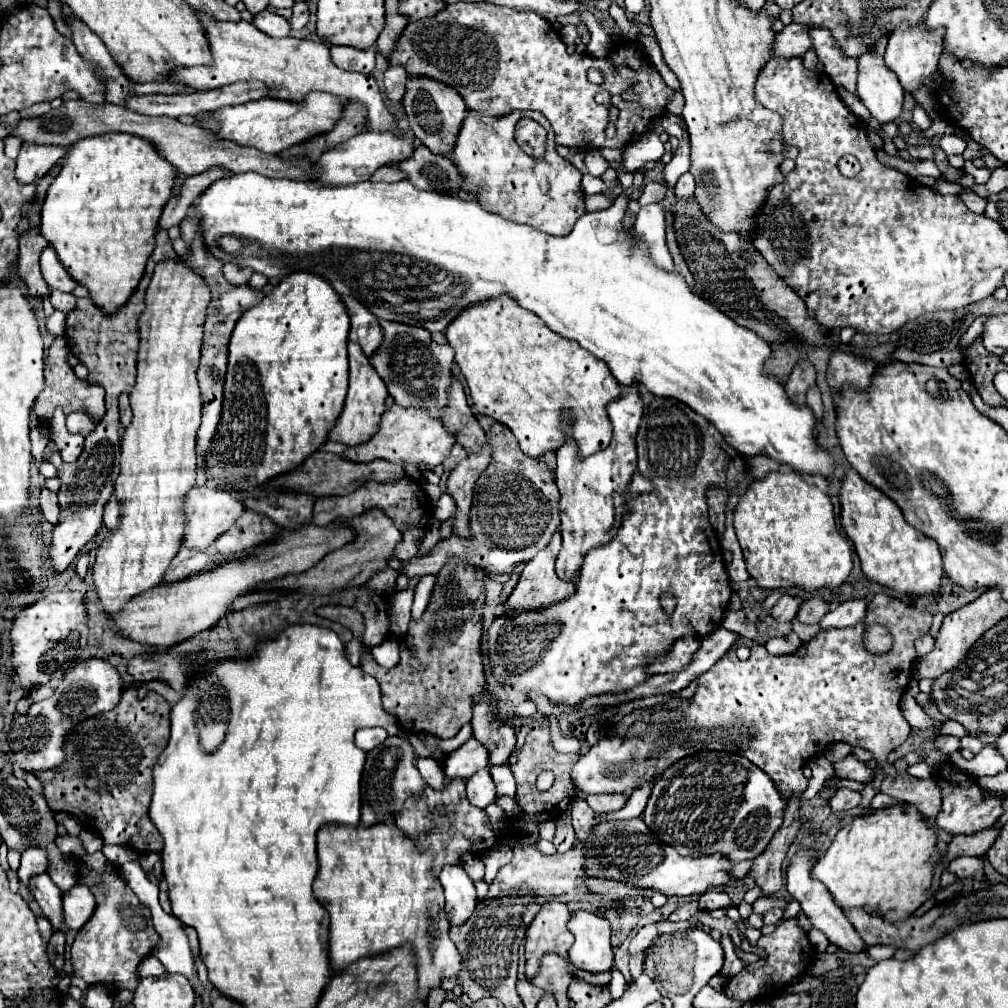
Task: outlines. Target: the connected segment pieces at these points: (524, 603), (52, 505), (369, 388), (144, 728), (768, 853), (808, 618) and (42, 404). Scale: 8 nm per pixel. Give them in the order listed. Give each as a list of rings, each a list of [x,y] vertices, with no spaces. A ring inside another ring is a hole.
[[[560,532],[554,534],[552,542],[540,550],[530,562],[524,564],[520,580],[508,598],[508,606],[514,610],[542,608],[552,602],[568,598],[576,586],[574,582],[560,580],[554,572],[554,562],[560,552]]]
[[[42,490],[40,508],[42,508],[44,518],[46,518],[50,524],[56,524],[56,522],[58,522],[58,518],[60,518],[60,506],[58,506],[58,498],[56,498],[54,492]]]
[[[348,342],[348,360],[350,360],[348,396],[346,396],[342,414],[338,416],[334,428],[328,432],[328,440],[342,442],[346,446],[358,446],[358,444],[370,440],[376,434],[380,416],[386,410],[384,398],[388,396],[388,390],[386,390],[386,384],[382,382],[382,378],[378,376],[378,372],[374,370],[374,366],[370,366],[370,360],[366,358],[366,354],[362,354],[362,348],[356,342]]]
[[[126,688],[124,694],[122,694],[122,698],[120,698],[120,702],[118,702],[118,706],[116,706],[114,710],[108,710],[108,712],[102,712],[102,714],[94,716],[94,718],[84,720],[84,722],[68,736],[68,740],[66,740],[66,762],[64,762],[62,768],[52,770],[52,772],[38,772],[36,778],[44,784],[44,798],[48,800],[48,806],[50,806],[52,810],[64,810],[64,812],[76,816],[76,818],[80,820],[82,828],[100,834],[100,838],[104,840],[104,844],[126,846],[126,848],[130,848],[130,850],[134,850],[134,852],[140,852],[140,854],[142,854],[142,852],[160,852],[162,846],[164,846],[164,844],[162,844],[162,836],[160,836],[160,832],[156,830],[156,826],[154,826],[154,824],[150,822],[150,818],[148,818],[148,806],[150,806],[150,796],[152,796],[152,766],[156,764],[156,758],[158,758],[158,756],[162,754],[162,750],[166,748],[168,736],[170,736],[170,704],[168,704],[160,694],[156,694],[156,692],[148,692],[144,698],[138,698],[136,688]],[[82,754],[88,758],[88,764],[86,764],[84,770],[80,768],[80,764],[82,764],[82,758],[80,758],[80,756],[82,756]]]
[[[800,796],[786,798],[786,810],[784,810],[784,822],[780,830],[774,834],[766,850],[754,860],[748,876],[754,878],[754,882],[762,888],[762,896],[770,896],[778,892],[784,884],[782,880],[782,862],[788,852],[788,846],[796,838],[800,830]]]
[[[812,598],[800,606],[796,620],[802,624],[816,624],[826,612],[828,612],[828,604],[820,598]]]
[[[56,336],[52,346],[48,348],[48,356],[44,360],[44,380],[46,380],[46,388],[42,390],[42,394],[36,398],[34,402],[34,412],[38,416],[38,420],[48,426],[48,420],[52,418],[52,412],[56,406],[64,408],[64,414],[70,414],[74,410],[86,410],[90,414],[90,418],[98,424],[102,420],[104,414],[104,388],[98,384],[88,384],[84,380],[78,380],[76,374],[72,372],[72,366],[68,364],[68,346],[64,342],[62,336]]]

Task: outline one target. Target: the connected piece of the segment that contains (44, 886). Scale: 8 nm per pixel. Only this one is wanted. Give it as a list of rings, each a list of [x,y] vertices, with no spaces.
[[[38,874],[30,880],[30,890],[34,892],[34,898],[38,906],[42,908],[44,916],[50,920],[54,930],[64,930],[64,916],[62,916],[62,892],[56,888],[56,884],[50,880],[50,876]]]

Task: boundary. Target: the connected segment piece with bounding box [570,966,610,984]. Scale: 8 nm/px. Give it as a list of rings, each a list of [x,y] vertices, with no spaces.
[[[570,966],[570,968],[572,968],[572,972],[574,972],[574,976],[584,978],[584,980],[590,982],[590,984],[608,984],[608,982],[610,982],[610,971],[604,972],[604,974],[588,974],[588,972],[584,972],[584,970],[576,970],[574,966]]]

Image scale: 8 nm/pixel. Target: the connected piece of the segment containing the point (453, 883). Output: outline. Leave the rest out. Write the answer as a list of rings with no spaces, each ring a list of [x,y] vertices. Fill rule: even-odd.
[[[448,864],[440,872],[440,884],[446,894],[446,914],[452,924],[464,924],[470,918],[478,898],[470,876],[460,864]]]

